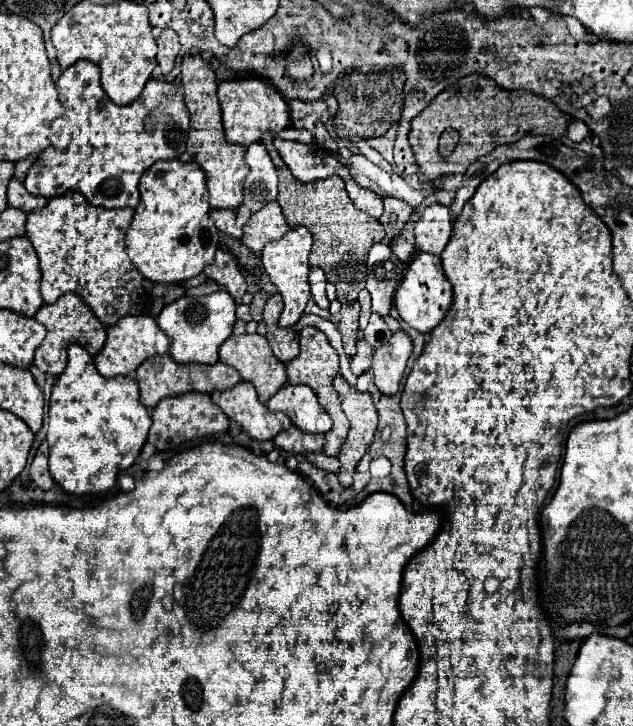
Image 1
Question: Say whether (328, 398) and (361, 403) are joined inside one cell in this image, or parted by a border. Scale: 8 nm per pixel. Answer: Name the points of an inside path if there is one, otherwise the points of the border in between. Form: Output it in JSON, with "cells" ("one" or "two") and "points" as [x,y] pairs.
{"cells":"two","points":[[337,457],[350,430],[349,419],[343,412],[339,395],[333,386],[335,376],[340,373]]}

